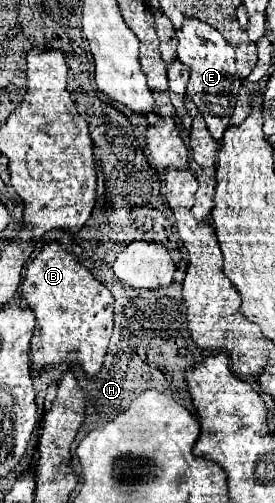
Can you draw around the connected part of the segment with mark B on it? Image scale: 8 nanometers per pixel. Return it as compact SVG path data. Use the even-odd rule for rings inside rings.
M65 231L49 233L47 239L51 241L45 243L25 273L23 297L37 317L29 357L37 373L67 361L79 363L87 377L95 377L95 373L99 373L99 365L103 365L103 357L111 339L115 297L107 285L99 283L93 273L77 261L75 255L65 251L63 237Z

